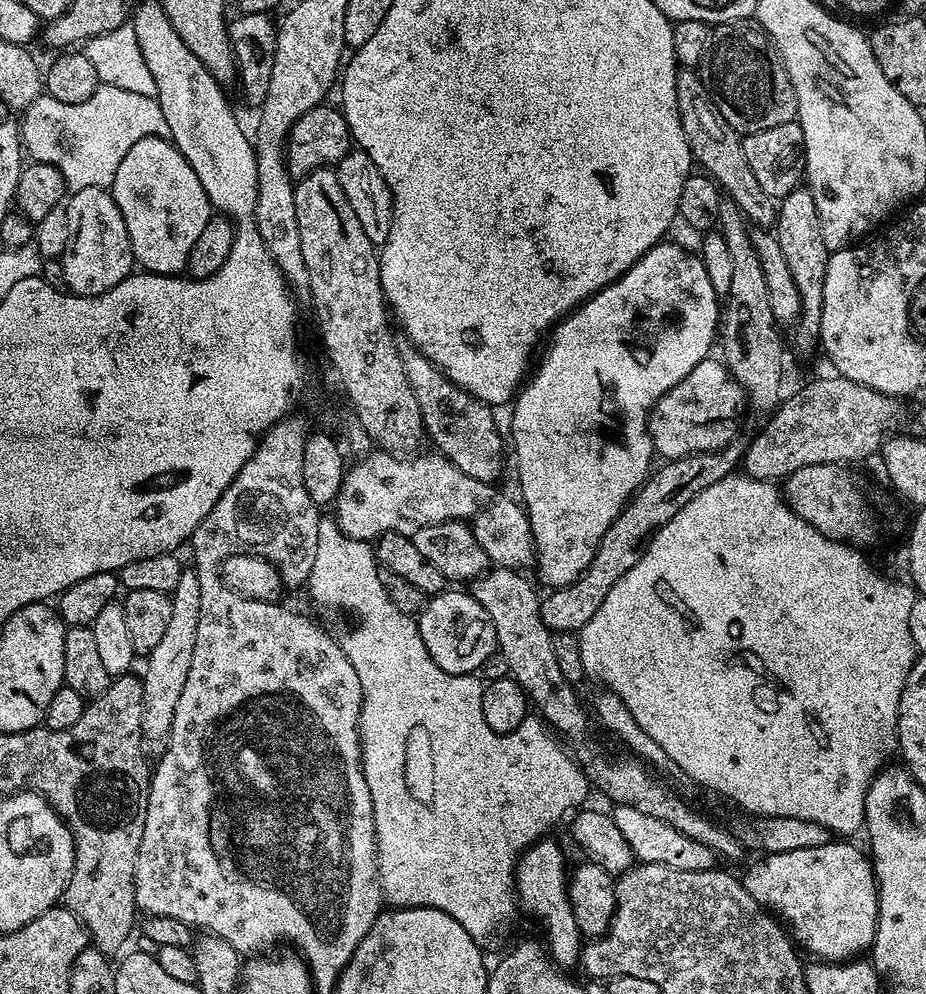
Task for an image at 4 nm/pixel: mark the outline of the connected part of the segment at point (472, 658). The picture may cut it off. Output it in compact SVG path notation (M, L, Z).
M445 590L431 597L419 611L418 623L430 658L434 658L436 665L446 674L467 676L475 673L483 669L486 658L497 651L496 628L486 610L482 610L480 603L467 591Z

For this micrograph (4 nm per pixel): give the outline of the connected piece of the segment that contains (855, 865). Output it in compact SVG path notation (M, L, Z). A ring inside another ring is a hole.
M829 842L806 850L767 853L742 876L750 898L783 921L801 949L809 948L816 955L813 957L824 962L859 957L871 949L876 938L878 894L872 861L852 842L836 843L840 844Z

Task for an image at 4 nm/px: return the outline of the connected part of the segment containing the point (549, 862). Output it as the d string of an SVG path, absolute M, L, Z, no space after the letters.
M541 838L526 848L516 862L515 893L521 909L528 911L544 927L543 939L551 959L561 966L576 964L582 951L580 927L570 906L568 897L568 878L570 872L564 869L564 852L552 841L552 838Z

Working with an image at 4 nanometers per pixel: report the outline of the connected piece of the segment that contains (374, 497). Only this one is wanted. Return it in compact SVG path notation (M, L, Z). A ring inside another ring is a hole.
M372 450L357 464L349 463L334 501L336 525L350 538L372 542L388 532L412 537L420 528L429 528L447 520L463 520L470 525L478 546L482 546L495 567L524 570L531 560L533 563L537 559L536 544L532 541L527 511L515 499L512 501L506 493L499 492L495 483L478 482L470 478L470 474L462 474L462 470L458 470L458 466L451 464L444 456L431 455L405 458L400 454Z

